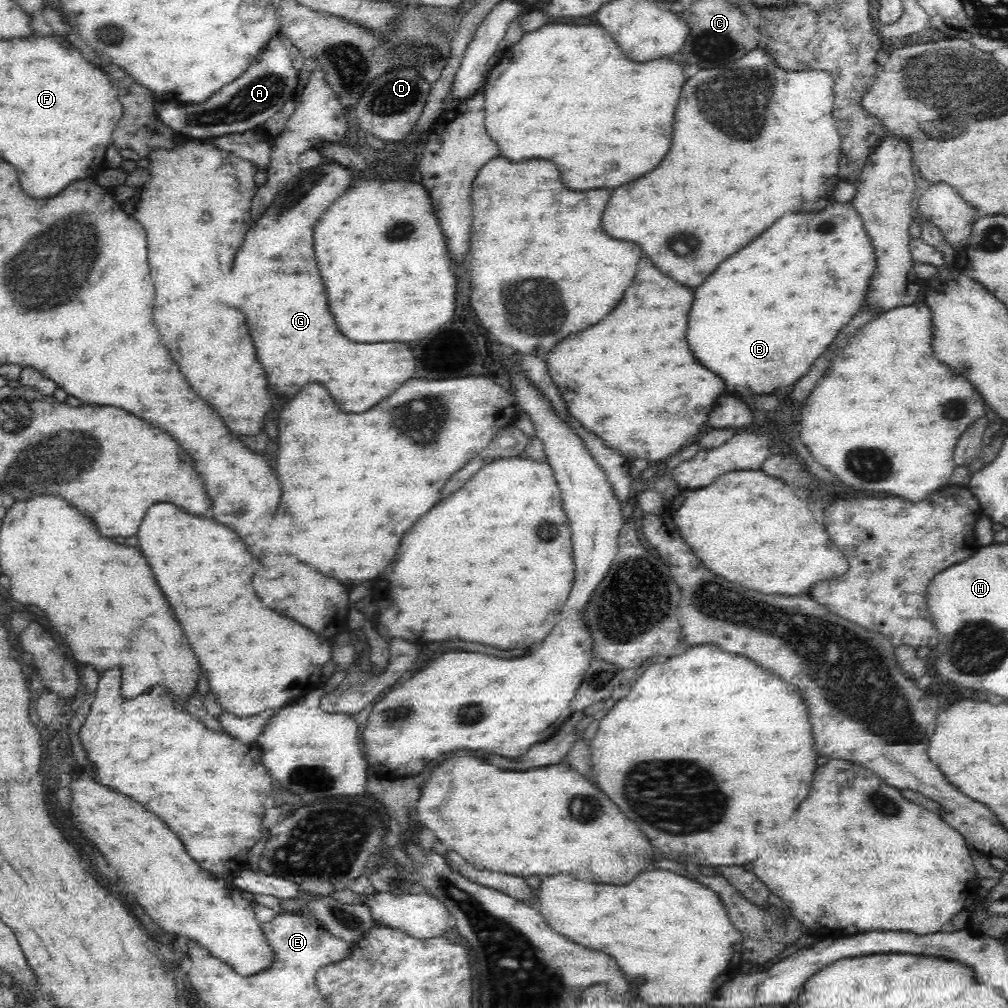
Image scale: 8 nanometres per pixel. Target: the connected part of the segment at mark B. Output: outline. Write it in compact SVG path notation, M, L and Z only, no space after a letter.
M832 202L830 206L826 206L826 210L820 210L820 212L814 212L814 214L808 214L808 212L806 214L804 212L802 214L786 214L774 226L770 226L770 230L766 230L760 238L756 238L750 246L736 252L728 260L724 260L722 266L718 266L718 270L696 290L696 300L694 300L694 306L692 306L692 312L690 312L690 328L688 328L690 348L692 348L692 352L694 352L694 356L698 358L700 364L704 364L706 368L710 368L712 372L716 372L724 378L726 388L732 394L738 392L738 394L752 394L752 396L762 394L763 396L764 392L774 392L780 386L790 386L800 376L804 376L808 372L812 362L836 338L838 330L846 322L850 322L854 318L854 314L862 308L862 302L866 300L866 290L870 288L870 278L874 278L876 260L874 245L872 245L872 241L866 233L862 217L858 215L851 202Z

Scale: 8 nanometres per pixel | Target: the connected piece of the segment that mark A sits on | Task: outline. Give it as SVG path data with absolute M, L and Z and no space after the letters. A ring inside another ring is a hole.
M273 36L240 77L222 86L208 100L199 103L156 102L154 113L174 132L186 134L194 140L244 134L248 130L261 127L274 114L278 114L284 104L293 98L297 82L298 72L292 67L288 48L282 40Z

